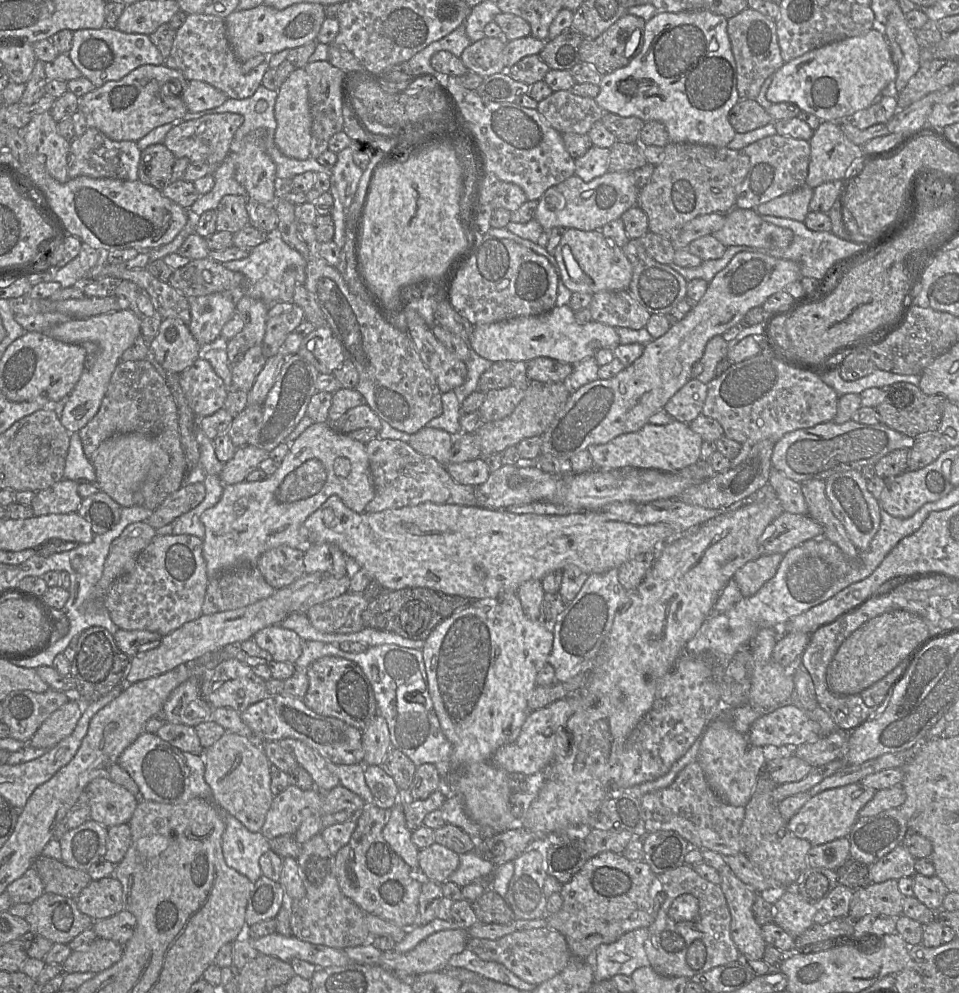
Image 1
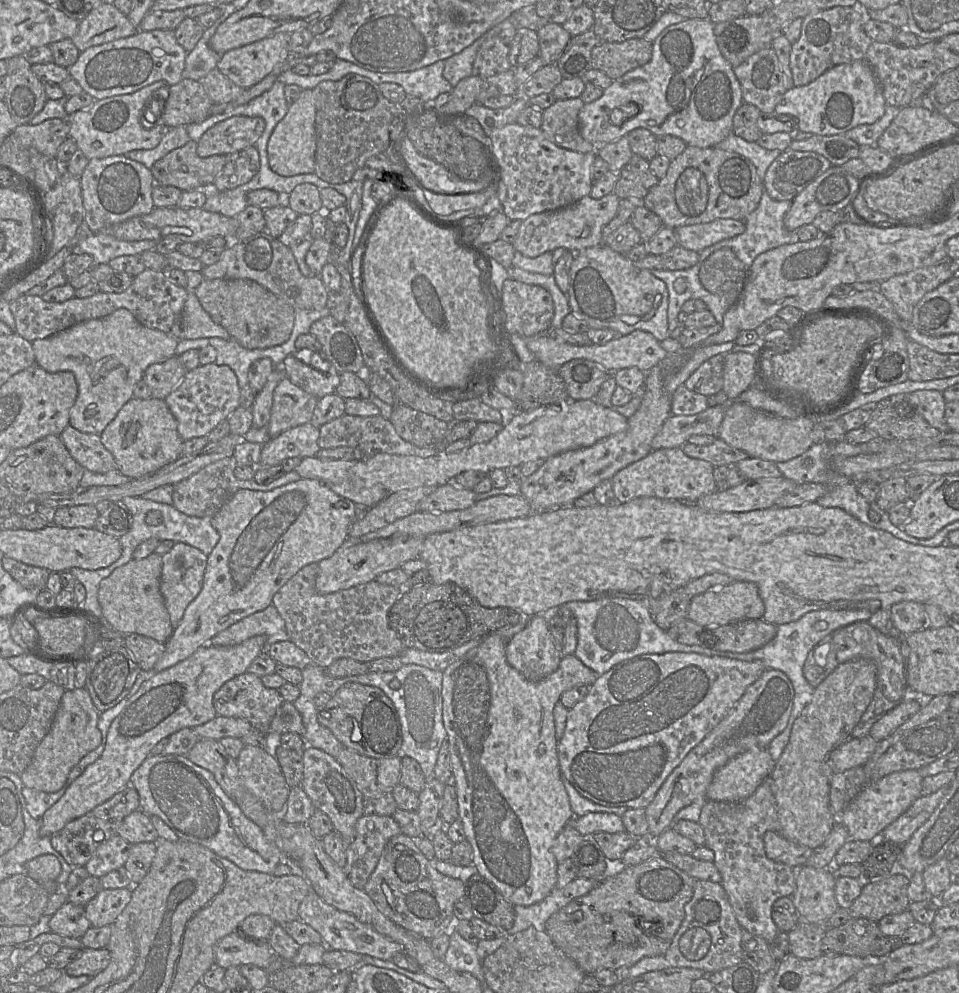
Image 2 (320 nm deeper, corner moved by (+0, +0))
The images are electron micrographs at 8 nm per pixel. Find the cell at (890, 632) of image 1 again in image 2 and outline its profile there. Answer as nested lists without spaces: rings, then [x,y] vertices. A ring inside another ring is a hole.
[[[868,659],[838,665],[815,688],[811,702],[793,723],[789,741],[771,775],[777,805],[779,834],[812,850],[820,847],[836,824],[829,805],[830,780],[835,773],[830,755],[851,738],[851,733],[873,699],[877,688],[877,667]]]

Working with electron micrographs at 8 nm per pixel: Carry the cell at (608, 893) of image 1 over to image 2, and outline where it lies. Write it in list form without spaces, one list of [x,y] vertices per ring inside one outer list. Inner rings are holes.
[[[662,855],[635,866],[612,866],[612,870],[589,893],[571,900],[551,915],[545,923],[545,932],[586,974],[593,975],[601,969],[620,971],[644,957],[666,953],[683,922],[685,905],[693,896],[694,883],[694,878],[668,862]]]

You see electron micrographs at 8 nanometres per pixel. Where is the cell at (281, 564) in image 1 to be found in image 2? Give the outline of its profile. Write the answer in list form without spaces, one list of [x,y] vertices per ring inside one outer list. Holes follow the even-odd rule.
[[[310,563],[301,568],[273,596],[272,605],[285,621],[290,641],[302,649],[314,663],[326,668],[340,658],[352,658],[360,662],[370,662],[384,657],[399,657],[405,646],[389,625],[389,611],[403,593],[403,587],[382,584],[373,580],[349,589],[330,594],[320,594],[316,590],[318,563]]]

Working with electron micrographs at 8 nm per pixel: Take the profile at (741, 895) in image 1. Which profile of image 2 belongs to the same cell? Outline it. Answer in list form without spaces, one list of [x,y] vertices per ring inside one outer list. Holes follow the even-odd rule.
[[[770,777],[741,802],[707,800],[699,824],[704,831],[705,846],[714,852],[713,863],[722,876],[721,885],[738,923],[742,929],[771,944],[780,932],[771,916],[773,903],[781,897],[791,897],[796,889],[796,876],[793,867],[769,859],[765,852],[764,834],[767,831],[779,833]]]

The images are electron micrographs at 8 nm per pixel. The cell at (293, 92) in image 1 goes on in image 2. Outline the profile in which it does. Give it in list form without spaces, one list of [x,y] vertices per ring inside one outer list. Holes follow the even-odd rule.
[[[303,89],[299,98],[289,106],[285,117],[276,125],[267,145],[270,169],[280,176],[291,177],[315,173],[315,95],[311,89]]]

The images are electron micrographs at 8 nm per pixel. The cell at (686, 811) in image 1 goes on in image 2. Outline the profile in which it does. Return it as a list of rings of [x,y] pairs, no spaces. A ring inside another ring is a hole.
[[[773,831],[764,834],[763,843],[769,859],[791,867],[805,866],[813,852],[811,848],[789,841]]]

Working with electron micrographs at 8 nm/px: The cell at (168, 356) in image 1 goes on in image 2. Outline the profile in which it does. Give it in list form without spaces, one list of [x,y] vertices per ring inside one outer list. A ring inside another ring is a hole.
[[[174,355],[165,362],[149,365],[144,372],[144,380],[152,397],[164,400],[181,382],[186,372],[180,357]]]

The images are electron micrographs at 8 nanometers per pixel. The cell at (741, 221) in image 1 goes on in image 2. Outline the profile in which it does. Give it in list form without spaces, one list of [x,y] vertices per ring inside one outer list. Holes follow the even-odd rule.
[[[716,219],[702,224],[682,226],[675,229],[677,245],[696,252],[730,239],[745,231],[745,221],[736,219]]]

